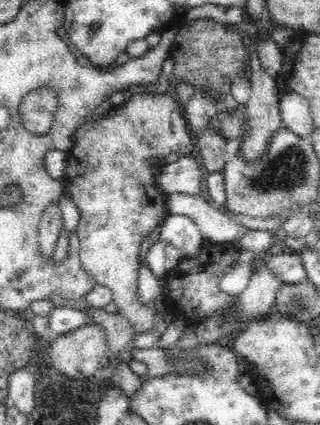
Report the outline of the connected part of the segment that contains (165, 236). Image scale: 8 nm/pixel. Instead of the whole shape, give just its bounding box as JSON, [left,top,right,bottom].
[159,214,202,259]

